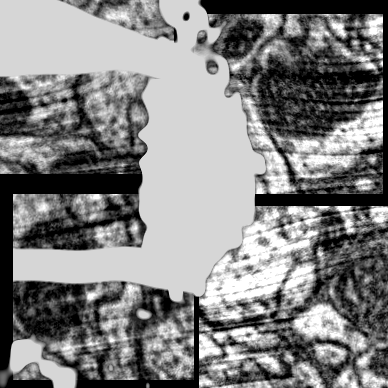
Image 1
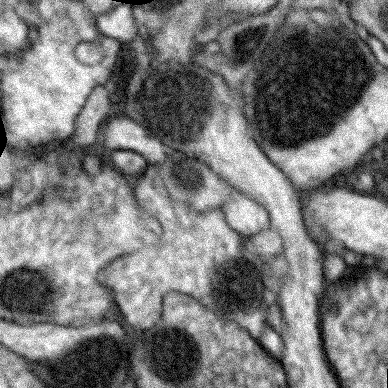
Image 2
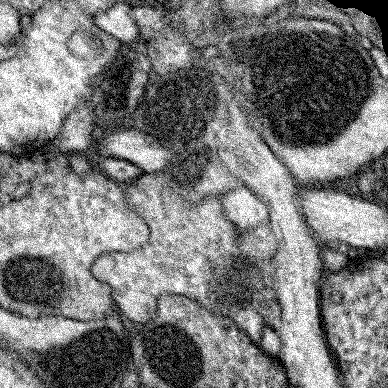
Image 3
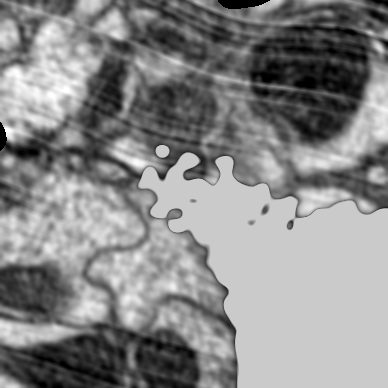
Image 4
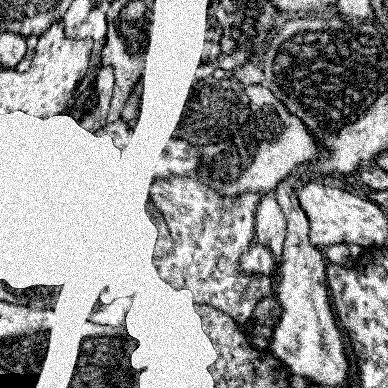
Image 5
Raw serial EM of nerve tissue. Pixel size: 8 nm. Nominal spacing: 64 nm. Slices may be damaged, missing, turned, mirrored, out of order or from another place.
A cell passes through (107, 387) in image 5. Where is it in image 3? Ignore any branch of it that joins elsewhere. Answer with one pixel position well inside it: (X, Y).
(85, 361)

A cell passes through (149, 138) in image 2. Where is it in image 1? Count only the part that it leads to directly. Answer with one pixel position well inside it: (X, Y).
(319, 322)

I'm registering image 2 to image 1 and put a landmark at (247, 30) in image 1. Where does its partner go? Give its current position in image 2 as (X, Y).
(252, 36)

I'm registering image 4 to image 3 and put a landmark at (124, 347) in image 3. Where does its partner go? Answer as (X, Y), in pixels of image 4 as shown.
(119, 358)

